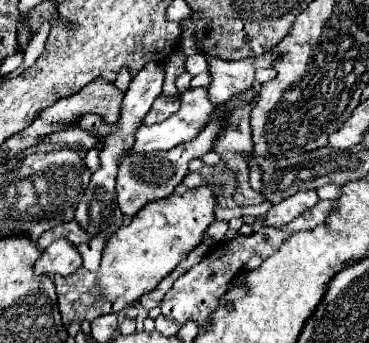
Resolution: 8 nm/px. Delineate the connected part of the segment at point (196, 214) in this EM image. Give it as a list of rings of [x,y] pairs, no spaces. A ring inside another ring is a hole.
[[[200,186],[182,194],[170,194],[168,198],[146,204],[138,216],[122,224],[114,236],[110,236],[102,250],[102,262],[96,272],[78,268],[70,276],[56,276],[56,296],[64,326],[82,320],[94,320],[102,314],[120,312],[126,306],[152,292],[164,276],[168,276],[200,242],[204,230],[214,222],[214,192],[210,186]]]

